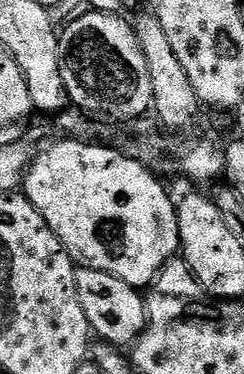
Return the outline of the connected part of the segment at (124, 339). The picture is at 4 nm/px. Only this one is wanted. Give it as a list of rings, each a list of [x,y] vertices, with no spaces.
[[[79,266],[76,270],[76,293],[88,325],[95,336],[103,335],[103,340],[122,349],[133,344],[134,340],[146,330],[146,301],[143,292],[137,287],[112,277],[107,271],[97,271],[91,267]]]

